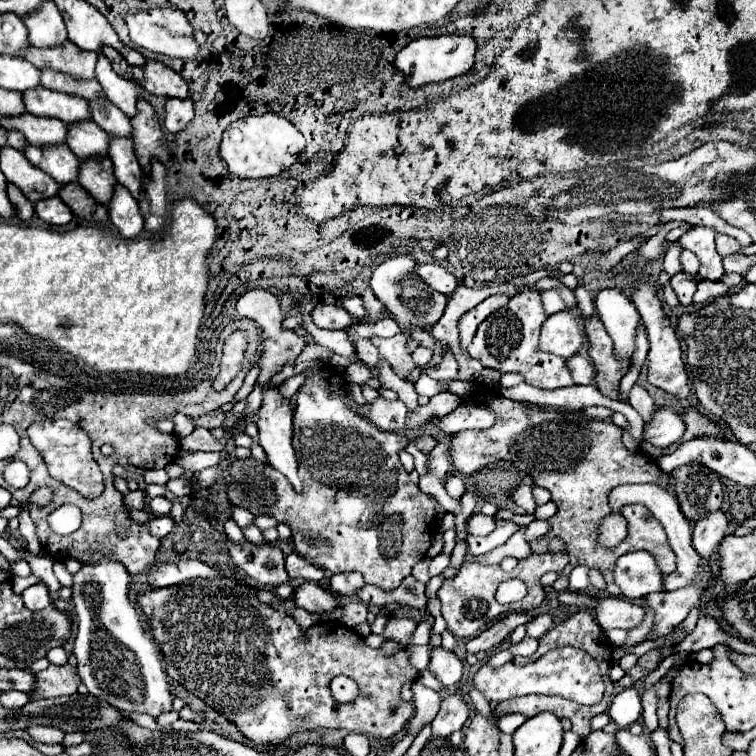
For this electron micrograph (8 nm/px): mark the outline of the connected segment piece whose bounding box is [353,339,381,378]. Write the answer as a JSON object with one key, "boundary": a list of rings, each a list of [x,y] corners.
{"boundary":[[[360,339],[353,342],[358,359],[369,366],[369,370],[374,377],[378,378],[379,371],[376,367],[381,359],[378,349],[372,344],[369,339]]]}

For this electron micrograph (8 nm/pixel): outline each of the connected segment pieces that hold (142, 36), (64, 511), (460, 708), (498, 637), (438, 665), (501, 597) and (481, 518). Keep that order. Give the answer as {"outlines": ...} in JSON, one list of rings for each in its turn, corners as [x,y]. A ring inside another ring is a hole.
{"outlines":[[[[170,6],[170,8],[152,8],[146,12],[128,12],[126,16],[126,24],[130,30],[130,38],[134,42],[134,46],[144,48],[144,50],[152,50],[156,54],[164,54],[170,58],[180,58],[180,60],[196,60],[198,58],[198,50],[200,46],[194,40],[192,34],[192,26],[186,20],[184,12]]],[[[60,506],[47,518],[51,530],[59,535],[68,535],[80,528],[82,516],[76,506]]],[[[454,694],[442,700],[442,706],[432,720],[432,736],[436,738],[448,738],[452,732],[460,730],[468,718],[468,704],[462,696]]],[[[512,614],[512,616],[506,616],[504,620],[496,622],[492,628],[488,628],[486,632],[482,632],[480,636],[468,640],[466,652],[472,652],[472,654],[476,654],[478,650],[490,652],[490,650],[492,650],[494,646],[498,646],[506,636],[510,636],[516,626],[526,624],[528,620],[532,620],[532,616],[528,616],[528,614]]],[[[432,648],[430,654],[430,666],[428,670],[444,684],[454,686],[462,678],[462,662],[454,656],[454,652],[448,652],[444,648]]],[[[506,580],[500,584],[498,592],[496,592],[496,600],[500,604],[512,604],[512,602],[518,602],[522,600],[524,596],[524,582],[522,580]]],[[[472,514],[472,518],[468,520],[468,530],[474,536],[486,536],[494,530],[494,526],[496,526],[496,520],[484,514]]]]}

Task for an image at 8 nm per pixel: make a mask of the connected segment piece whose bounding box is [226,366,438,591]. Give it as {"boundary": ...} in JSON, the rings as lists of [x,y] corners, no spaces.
{"boundary":[[[314,366],[306,368],[302,376],[306,376],[306,382],[300,386],[294,406],[294,450],[300,456],[298,472],[304,484],[304,492],[296,494],[284,476],[280,476],[274,468],[248,458],[236,460],[228,468],[228,500],[232,506],[246,508],[254,516],[268,514],[278,522],[288,524],[294,536],[296,552],[310,564],[330,574],[360,572],[366,584],[374,584],[386,591],[393,590],[406,576],[410,576],[412,566],[420,562],[422,556],[426,556],[432,544],[432,536],[438,526],[434,498],[418,490],[398,460],[400,448],[406,446],[406,436],[396,432],[382,432],[356,410],[352,410],[344,402],[348,396],[346,380],[336,368]]]}

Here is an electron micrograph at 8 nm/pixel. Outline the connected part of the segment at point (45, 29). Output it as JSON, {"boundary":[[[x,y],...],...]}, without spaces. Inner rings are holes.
{"boundary":[[[54,2],[48,4],[48,8],[40,8],[40,12],[24,20],[24,24],[28,28],[28,40],[36,48],[58,48],[68,40],[64,20]]]}

